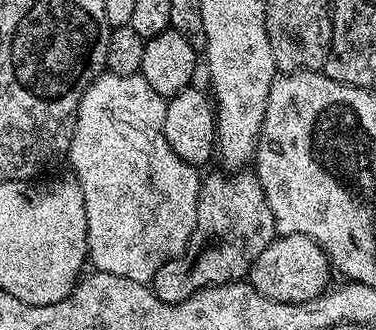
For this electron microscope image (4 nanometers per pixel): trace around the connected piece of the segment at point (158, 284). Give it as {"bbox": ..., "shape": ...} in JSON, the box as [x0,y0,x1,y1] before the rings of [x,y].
{"bbox":[149,170,275,304],"shape":[[[251,170],[227,175],[231,176],[211,176],[208,180],[206,177],[200,183],[193,251],[180,260],[165,262],[149,285],[161,302],[176,304],[212,284],[242,281],[257,262],[261,250],[275,239],[273,210],[269,208],[265,190],[261,190],[259,177]]]}

